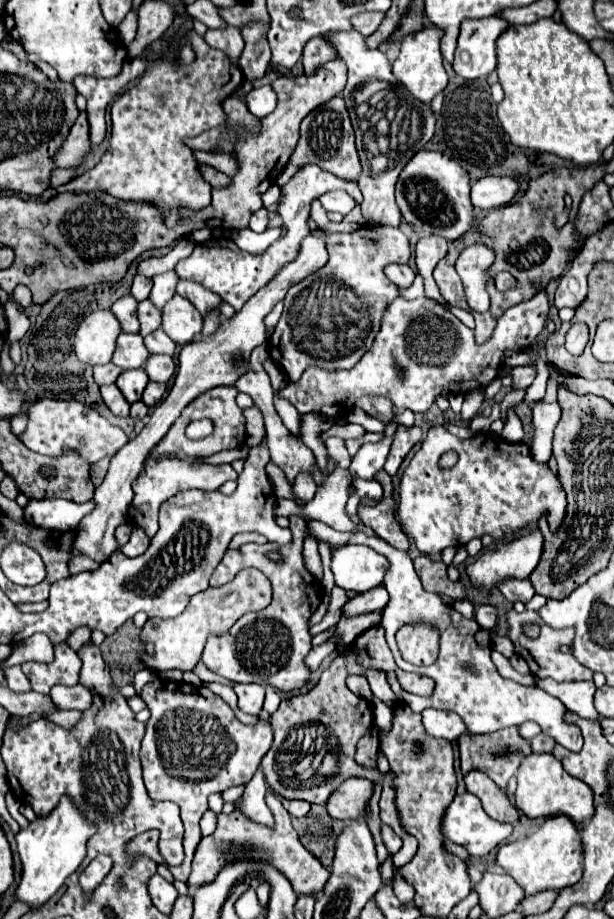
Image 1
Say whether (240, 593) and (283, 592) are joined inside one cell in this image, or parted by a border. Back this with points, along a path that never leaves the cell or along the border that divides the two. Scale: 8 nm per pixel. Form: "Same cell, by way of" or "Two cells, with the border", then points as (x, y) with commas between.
Two cells, with the border (225, 630), (230, 629), (245, 614), (263, 611), (270, 605), (273, 593), (270, 580), (259, 569), (245, 568), (229, 583), (216, 588), (209, 586)

